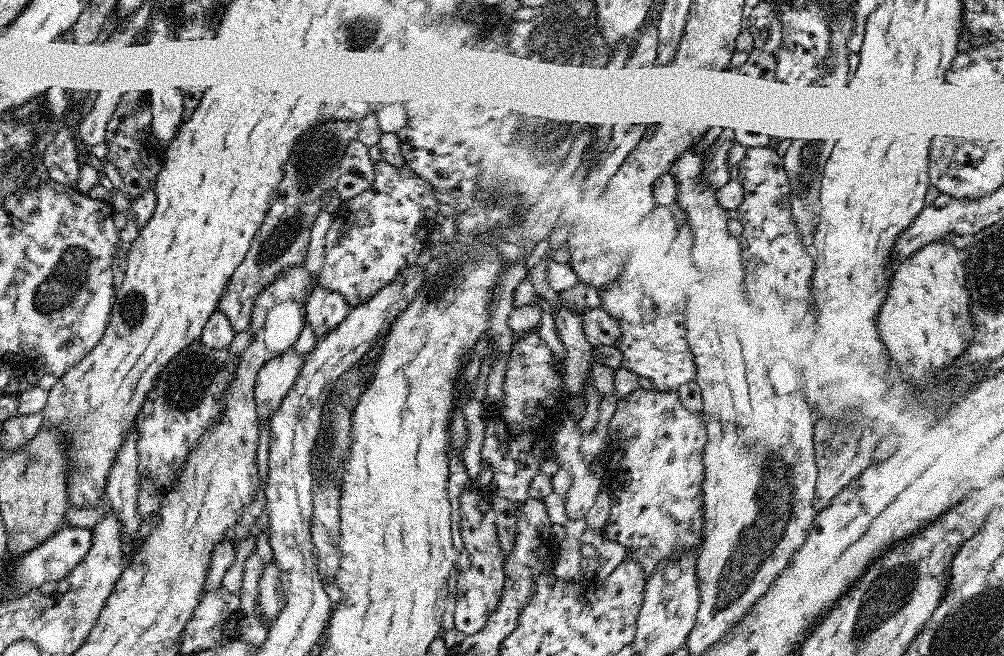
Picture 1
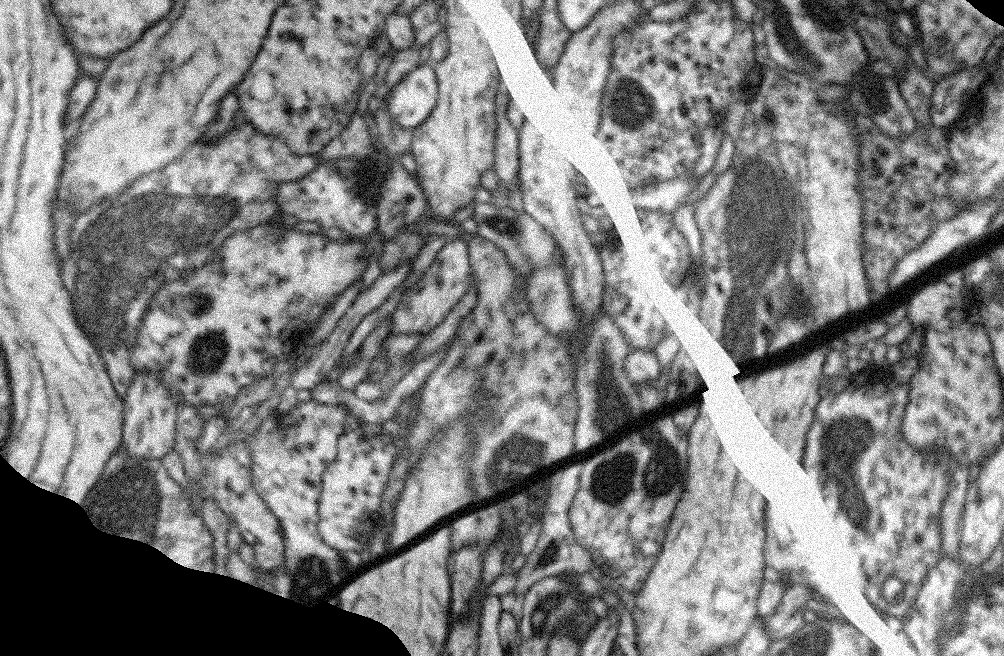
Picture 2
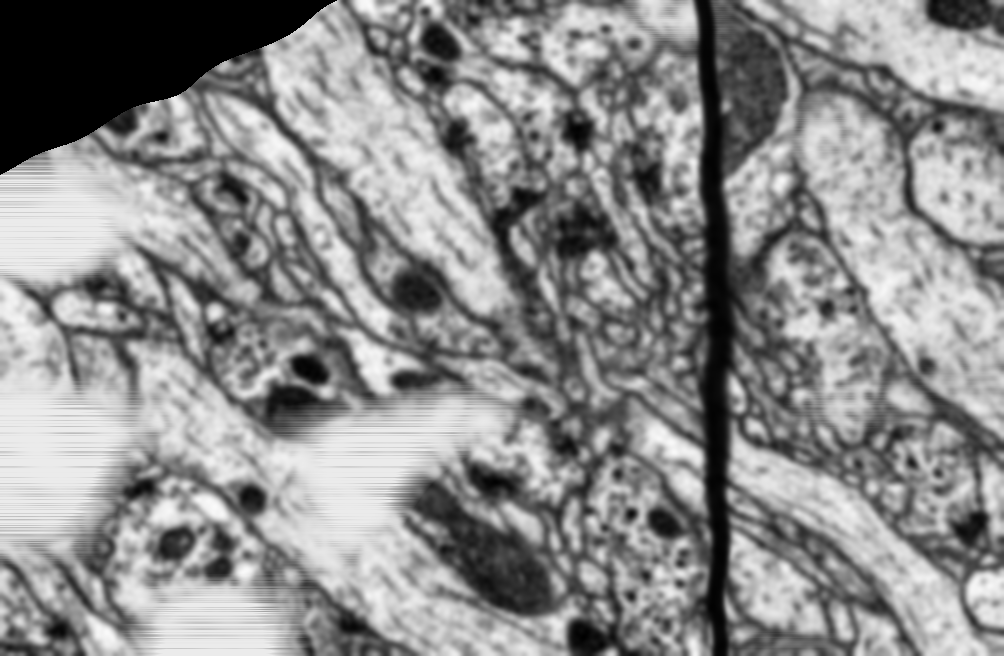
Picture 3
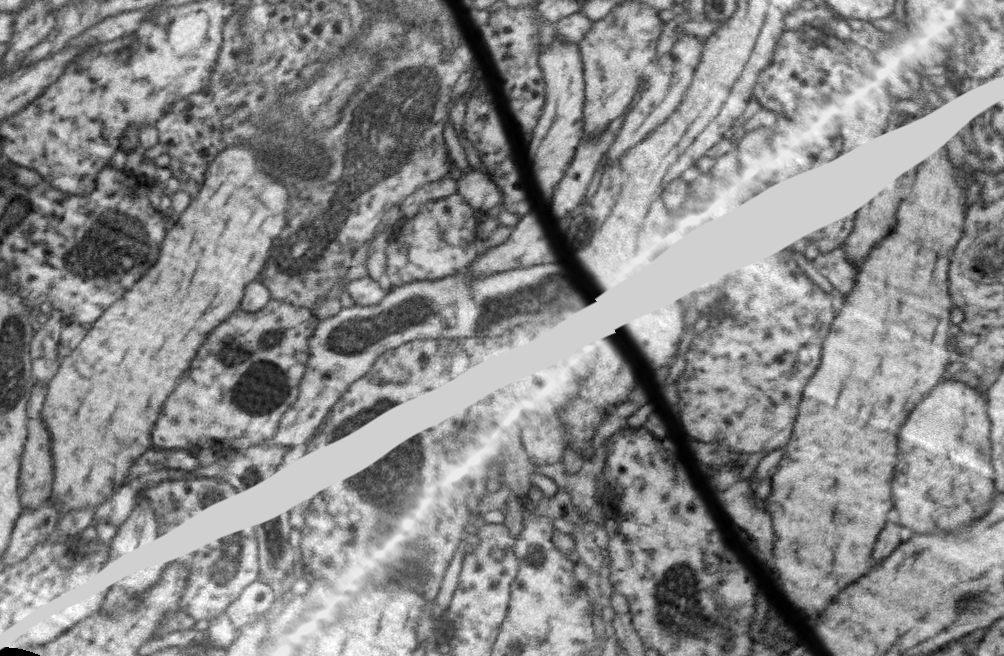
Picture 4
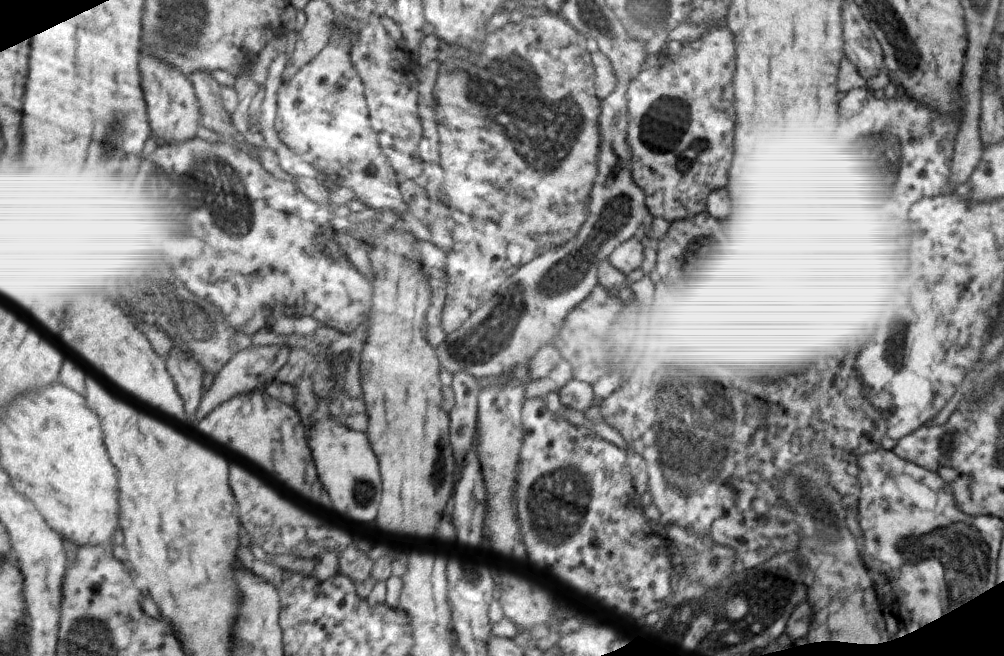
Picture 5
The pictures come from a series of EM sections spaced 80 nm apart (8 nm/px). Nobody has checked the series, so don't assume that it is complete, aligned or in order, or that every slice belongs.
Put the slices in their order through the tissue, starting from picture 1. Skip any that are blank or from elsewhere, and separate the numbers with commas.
1, 3, 2, 4, 5

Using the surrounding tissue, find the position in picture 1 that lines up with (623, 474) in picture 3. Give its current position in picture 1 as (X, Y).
(467, 194)

